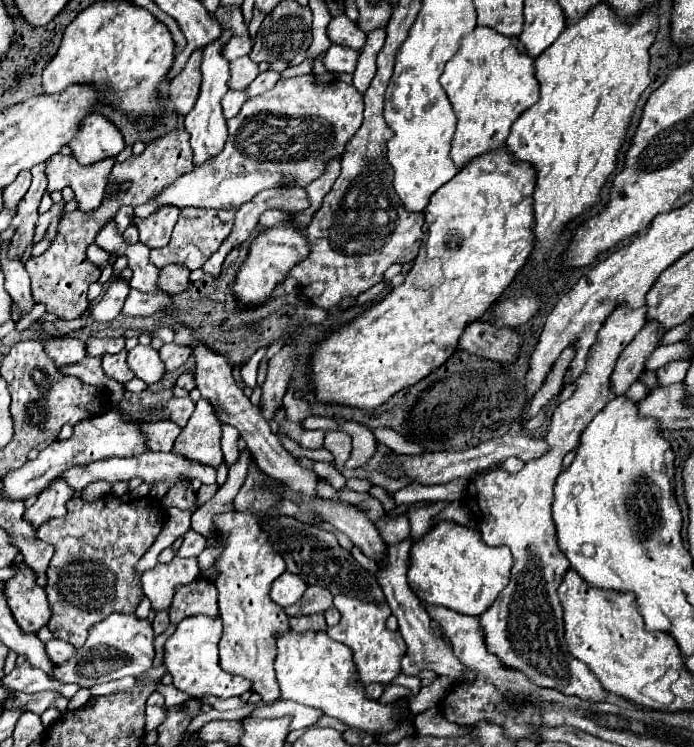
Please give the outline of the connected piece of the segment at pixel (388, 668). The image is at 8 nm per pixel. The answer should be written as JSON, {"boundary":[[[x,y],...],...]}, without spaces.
{"boundary":[[[345,595],[333,597],[335,607],[341,613],[341,621],[335,627],[329,627],[327,633],[331,639],[345,643],[353,651],[353,663],[357,667],[357,679],[363,687],[371,683],[389,683],[401,673],[401,657],[405,655],[405,641],[399,631],[389,631],[385,627],[387,617],[391,615],[389,605],[379,605],[373,601],[359,601]]]}

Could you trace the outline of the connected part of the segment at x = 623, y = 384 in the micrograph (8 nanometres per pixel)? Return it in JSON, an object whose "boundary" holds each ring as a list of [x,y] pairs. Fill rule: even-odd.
{"boundary":[[[649,321],[645,327],[633,337],[633,341],[621,351],[615,369],[611,373],[611,391],[615,395],[623,395],[645,371],[645,359],[657,349],[661,335],[657,333],[657,323]]]}

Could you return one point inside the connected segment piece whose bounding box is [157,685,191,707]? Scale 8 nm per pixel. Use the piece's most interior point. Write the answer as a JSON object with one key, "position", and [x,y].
{"position":[173,696]}

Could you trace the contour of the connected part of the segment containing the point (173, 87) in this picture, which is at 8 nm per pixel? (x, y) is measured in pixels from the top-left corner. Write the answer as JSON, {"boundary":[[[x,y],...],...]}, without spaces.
{"boundary":[[[195,51],[189,63],[185,65],[185,69],[169,85],[169,91],[171,91],[169,101],[179,115],[187,115],[199,97],[201,59],[203,59],[203,51]]]}

